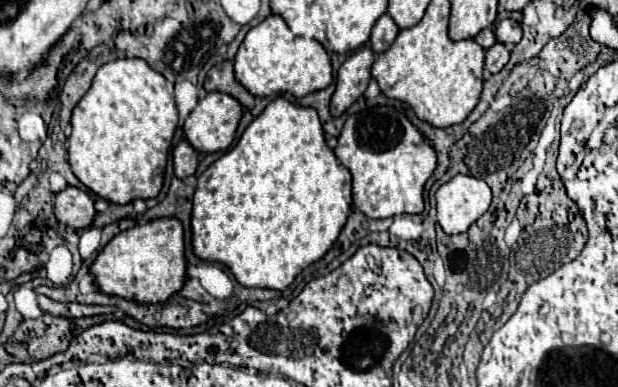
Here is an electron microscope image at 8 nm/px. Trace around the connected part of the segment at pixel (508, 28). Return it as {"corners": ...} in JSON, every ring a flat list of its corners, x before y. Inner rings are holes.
{"corners":[[503,19,497,23,497,27,495,27,495,41,497,43,513,47,515,43,519,43,519,39,521,39,521,27,517,21]]}

